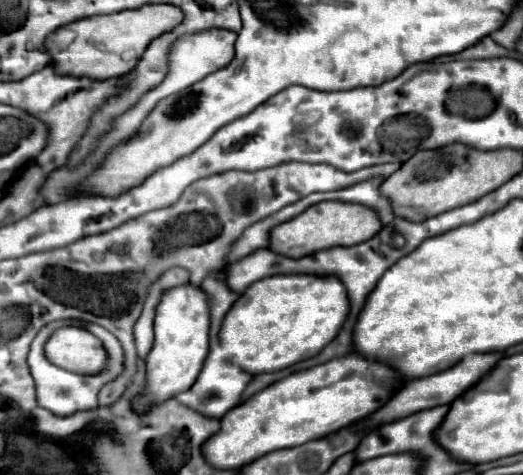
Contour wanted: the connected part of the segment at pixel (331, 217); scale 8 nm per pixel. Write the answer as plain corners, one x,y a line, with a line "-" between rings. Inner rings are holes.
327,201
327,203
317,203
297,215
295,219
275,227
271,231
271,251
277,251
281,255
299,259
329,247
337,245
355,245
363,243
371,237
375,237
381,231
381,219
375,209
359,205
359,203
345,203
345,201

